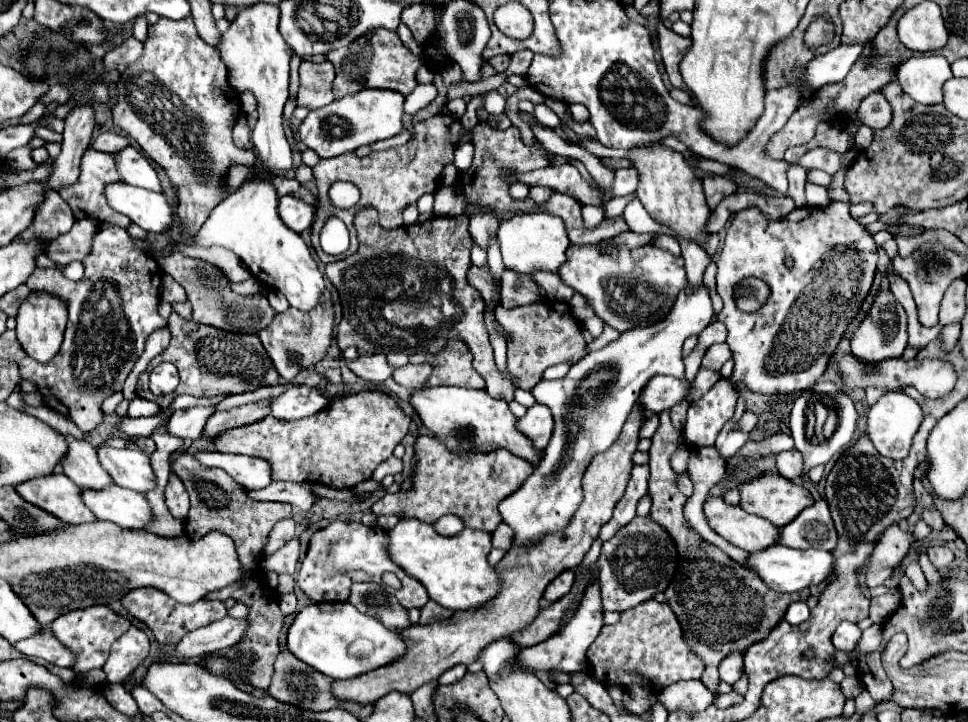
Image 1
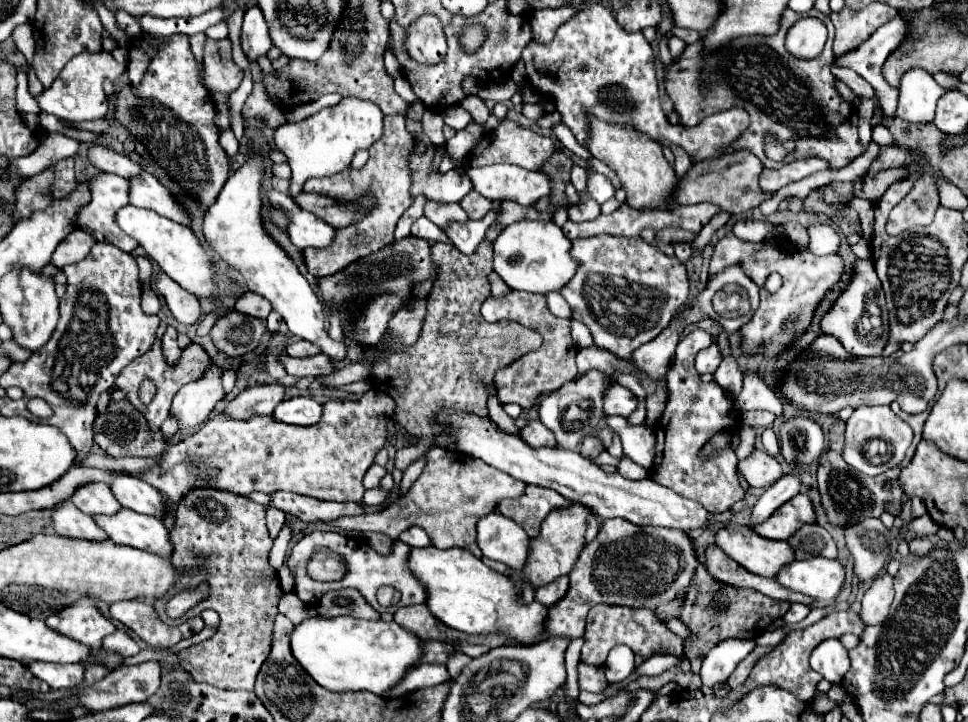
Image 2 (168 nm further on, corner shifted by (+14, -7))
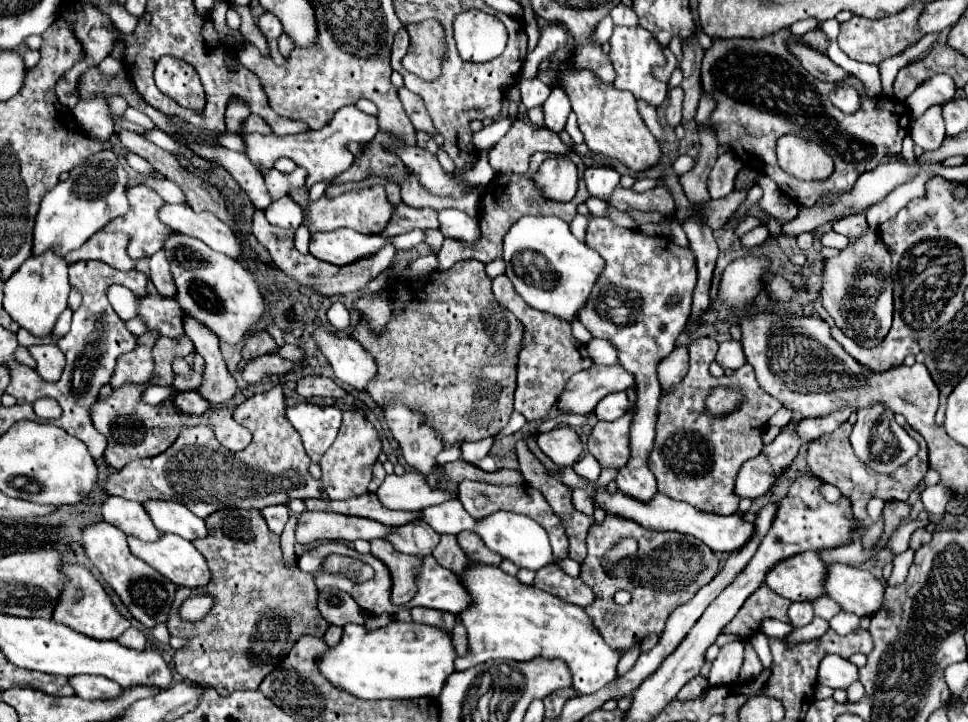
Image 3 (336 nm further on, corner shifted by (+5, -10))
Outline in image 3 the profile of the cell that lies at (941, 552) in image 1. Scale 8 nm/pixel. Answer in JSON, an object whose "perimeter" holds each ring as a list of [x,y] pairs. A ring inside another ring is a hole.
{"perimeter":[[[919,528],[919,530],[915,530],[915,532],[913,532],[909,546],[911,546],[913,550],[917,550],[919,546],[923,546],[923,544],[929,544],[929,540],[931,540],[931,532],[929,532],[927,528]]]}

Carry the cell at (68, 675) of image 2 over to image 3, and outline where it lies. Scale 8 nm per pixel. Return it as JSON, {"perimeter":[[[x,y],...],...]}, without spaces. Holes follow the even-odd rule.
{"perimeter":[[[75,676],[71,686],[75,688],[75,694],[85,700],[113,700],[123,692],[119,684],[103,676]]]}

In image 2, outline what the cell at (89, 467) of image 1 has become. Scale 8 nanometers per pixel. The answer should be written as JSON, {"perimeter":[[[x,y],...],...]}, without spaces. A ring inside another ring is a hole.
{"perimeter":[[[84,483],[72,493],[70,501],[88,515],[92,515],[92,513],[110,515],[110,513],[116,513],[118,509],[122,509],[122,505],[118,505],[118,501],[114,499],[114,495],[110,493],[110,487],[106,483]]]}

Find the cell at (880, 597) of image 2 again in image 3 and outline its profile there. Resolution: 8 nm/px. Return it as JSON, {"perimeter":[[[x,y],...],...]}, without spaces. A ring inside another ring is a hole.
{"perimeter":[[[907,548],[903,554],[897,554],[895,556],[895,560],[893,560],[893,574],[887,580],[889,586],[897,586],[897,584],[903,584],[905,582],[907,570],[913,564],[913,556],[915,556],[915,550],[913,548]]]}

